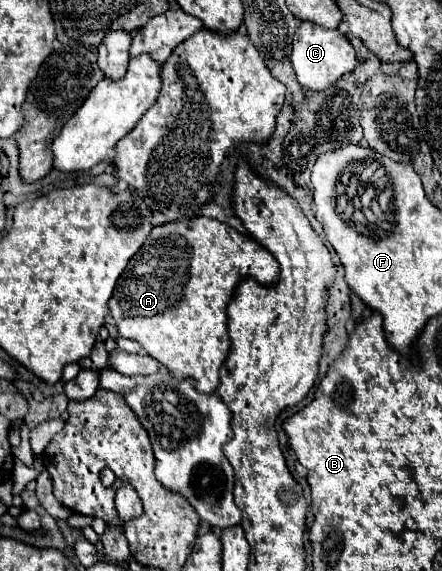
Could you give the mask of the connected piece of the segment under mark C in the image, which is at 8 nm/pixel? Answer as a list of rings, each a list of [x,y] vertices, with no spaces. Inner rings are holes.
[[[303,21],[299,23],[297,33],[293,37],[291,63],[297,73],[297,81],[303,87],[307,87],[309,91],[325,91],[325,87],[337,83],[337,79],[341,79],[345,73],[351,73],[357,67],[357,57],[353,45],[343,33],[339,33],[337,29],[323,29],[319,25]]]

